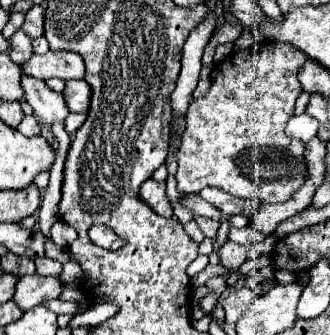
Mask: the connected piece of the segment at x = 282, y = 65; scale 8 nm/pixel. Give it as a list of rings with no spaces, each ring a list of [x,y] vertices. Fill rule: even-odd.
[[[265,42],[265,46],[239,50],[239,54],[215,64],[211,90],[201,100],[193,100],[185,118],[187,126],[177,154],[179,170],[175,176],[181,194],[213,186],[237,198],[275,204],[287,202],[305,184],[305,144],[285,134],[301,92],[297,68],[305,60],[307,56],[291,44]]]

